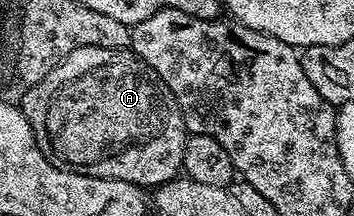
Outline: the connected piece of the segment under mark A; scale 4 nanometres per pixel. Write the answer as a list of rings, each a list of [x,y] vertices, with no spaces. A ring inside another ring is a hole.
[[[81,47],[77,51],[70,53],[60,65],[53,67],[53,71],[49,71],[49,75],[45,75],[45,79],[41,79],[41,83],[26,86],[24,93],[27,94],[24,95],[23,101],[21,100],[21,108],[25,119],[29,119],[29,127],[33,127],[33,135],[37,139],[37,147],[41,147],[45,150],[47,158],[50,159],[54,165],[72,171],[78,171],[81,175],[128,181],[140,187],[163,185],[167,181],[174,181],[176,177],[180,176],[183,168],[185,143],[189,136],[186,127],[183,125],[183,116],[179,108],[175,105],[174,99],[171,98],[169,87],[165,87],[165,83],[157,75],[157,71],[153,71],[149,68],[149,66],[147,66],[140,57],[136,57],[134,53],[122,49]]]

